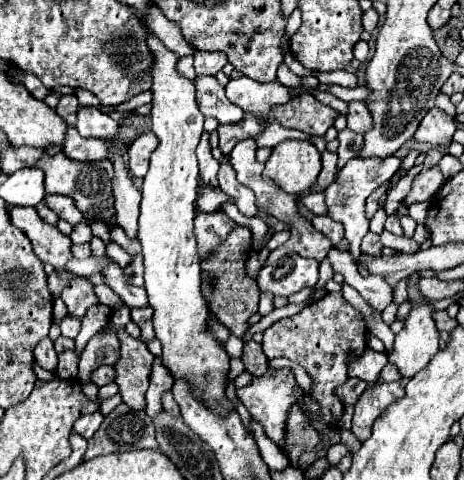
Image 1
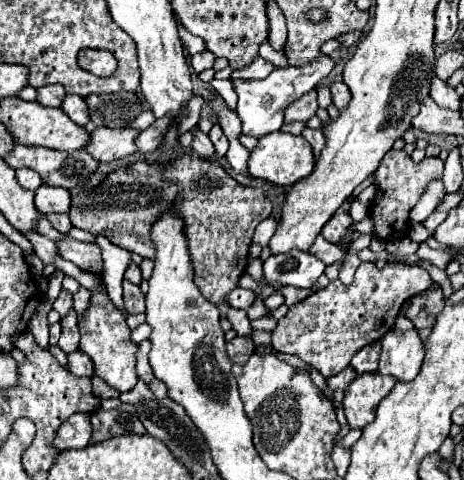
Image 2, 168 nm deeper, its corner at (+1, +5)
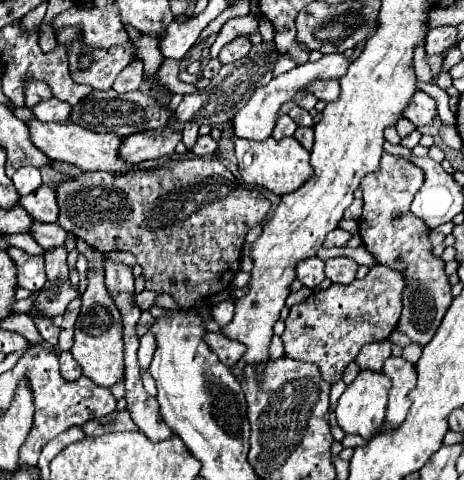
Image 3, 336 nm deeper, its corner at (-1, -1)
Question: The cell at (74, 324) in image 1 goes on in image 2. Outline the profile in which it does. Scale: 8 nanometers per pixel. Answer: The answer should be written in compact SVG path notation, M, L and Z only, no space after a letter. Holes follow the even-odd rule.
M62 288L60 296L58 296L56 302L54 302L54 310L56 310L60 316L64 316L64 314L68 314L70 308L72 308L72 294Z

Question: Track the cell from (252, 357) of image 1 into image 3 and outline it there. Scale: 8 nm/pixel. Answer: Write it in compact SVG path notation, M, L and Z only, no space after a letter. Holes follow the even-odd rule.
M210 332L210 334L206 336L206 342L208 342L208 346L218 354L220 362L226 364L226 366L238 364L238 360L242 360L242 356L244 356L244 352L246 352L244 344L240 344L240 342L236 342L236 340L228 340L228 338L222 336L222 334Z

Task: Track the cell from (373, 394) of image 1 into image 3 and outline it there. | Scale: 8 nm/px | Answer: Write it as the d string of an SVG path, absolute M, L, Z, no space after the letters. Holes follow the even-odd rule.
M362 370L356 380L346 388L346 392L340 396L336 406L336 420L344 432L360 434L366 440L372 438L384 424L386 408L388 408L388 392L390 392L390 380L382 372Z

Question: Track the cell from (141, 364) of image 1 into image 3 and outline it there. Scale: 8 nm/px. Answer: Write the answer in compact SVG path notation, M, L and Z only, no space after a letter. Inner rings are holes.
M76 240L76 250L86 256L88 260L88 286L82 294L82 308L76 322L76 336L72 346L72 356L82 366L82 374L90 378L94 384L112 388L114 384L124 380L124 340L122 340L122 324L120 324L120 310L116 308L112 296L104 286L104 254L96 252L84 240Z

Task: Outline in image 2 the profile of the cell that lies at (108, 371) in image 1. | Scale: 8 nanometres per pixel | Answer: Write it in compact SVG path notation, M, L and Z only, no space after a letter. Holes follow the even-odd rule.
M76 350L74 354L68 354L68 370L74 376L92 376L94 368L90 366L90 358L86 358L80 350Z

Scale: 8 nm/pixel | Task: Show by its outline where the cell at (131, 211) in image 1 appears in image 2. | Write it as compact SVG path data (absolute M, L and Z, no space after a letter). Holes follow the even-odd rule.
M146 110L146 112L142 112L134 122L130 122L128 124L128 128L138 128L138 130L146 130L150 124L154 124L154 120L156 120L156 116L152 114L152 110Z

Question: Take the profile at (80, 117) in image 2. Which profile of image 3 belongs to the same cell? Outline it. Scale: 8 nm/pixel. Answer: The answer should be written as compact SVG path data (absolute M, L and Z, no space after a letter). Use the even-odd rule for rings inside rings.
M50 98L50 100L44 100L40 102L38 106L32 108L32 114L42 120L42 122L68 122L68 116L72 112L72 106L66 104L66 102L60 102L56 98Z

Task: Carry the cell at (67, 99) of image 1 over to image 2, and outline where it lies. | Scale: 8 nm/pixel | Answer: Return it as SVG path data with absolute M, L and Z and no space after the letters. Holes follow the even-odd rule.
M48 84L38 88L38 96L36 102L40 102L42 106L60 106L62 98L64 98L64 88L60 84Z

